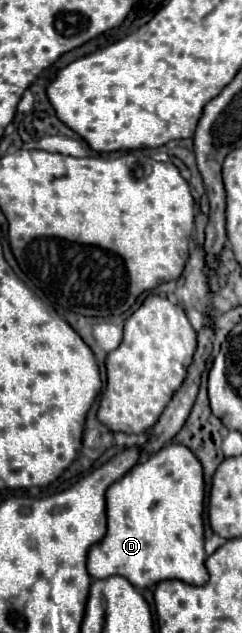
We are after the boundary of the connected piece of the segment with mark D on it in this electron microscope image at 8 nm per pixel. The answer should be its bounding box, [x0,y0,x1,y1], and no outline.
[88,445,208,590]

